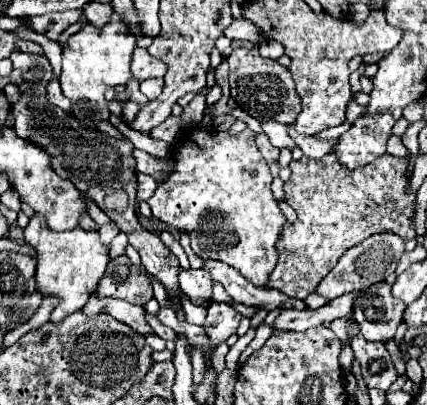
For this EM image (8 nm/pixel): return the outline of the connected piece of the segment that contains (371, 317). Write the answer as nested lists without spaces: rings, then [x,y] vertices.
[[[380,282],[358,294],[354,302],[354,318],[366,340],[390,342],[402,322],[404,304],[390,294],[390,284]]]

